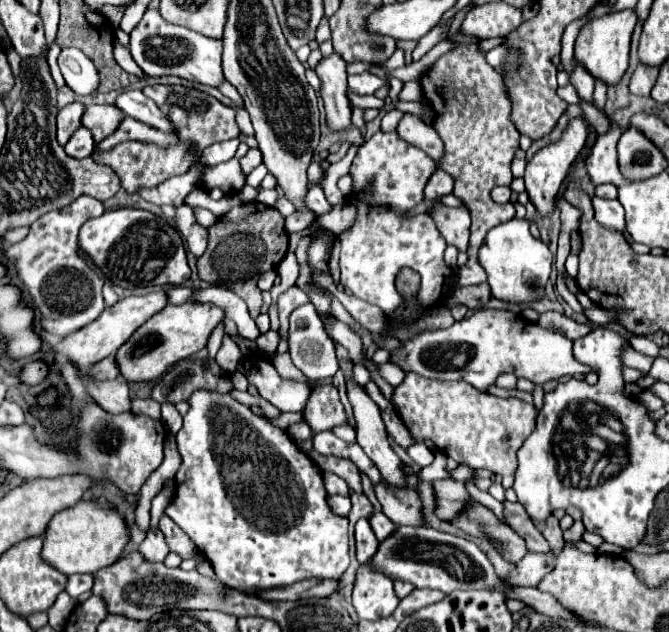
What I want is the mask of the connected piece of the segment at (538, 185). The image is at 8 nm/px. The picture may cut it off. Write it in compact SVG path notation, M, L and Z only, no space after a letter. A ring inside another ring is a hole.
M577 116L577 118L571 118L567 128L563 130L561 138L555 140L555 142L549 142L547 146L543 146L541 150L537 150L533 154L533 158L527 162L527 168L525 168L525 186L527 186L527 192L529 192L529 198L531 202L537 206L539 214L549 214L553 212L553 198L567 174L567 168L573 164L573 160L577 158L579 150L583 148L585 140L587 140L587 120L585 116Z

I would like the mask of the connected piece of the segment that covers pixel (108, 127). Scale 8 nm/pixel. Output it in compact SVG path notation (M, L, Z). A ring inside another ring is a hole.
M95 104L87 106L85 116L81 118L83 126L89 126L95 144L98 144L121 124L125 114L115 104Z

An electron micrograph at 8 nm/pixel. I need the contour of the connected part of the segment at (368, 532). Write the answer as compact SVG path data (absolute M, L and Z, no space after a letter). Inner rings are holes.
M361 518L355 524L355 548L357 548L357 560L359 564L367 564L373 554L377 552L379 540L373 536L373 530L365 518Z

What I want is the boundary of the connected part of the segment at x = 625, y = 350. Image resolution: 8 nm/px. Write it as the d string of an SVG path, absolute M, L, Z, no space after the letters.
M629 344L621 348L621 360L623 360L625 366L635 368L635 370L639 370L639 372L643 372L643 374L649 374L649 368L651 368L651 364L653 364L653 358L651 358L651 356L645 356L645 354L635 352Z

